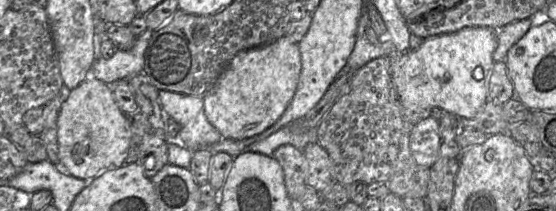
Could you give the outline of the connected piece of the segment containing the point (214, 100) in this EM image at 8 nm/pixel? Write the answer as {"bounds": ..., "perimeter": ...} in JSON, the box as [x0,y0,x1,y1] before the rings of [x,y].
{"bounds":[203,36,301,140],"perimeter":[[[286,36],[258,48],[240,51],[203,96],[204,114],[222,138],[241,140],[258,135],[275,124],[285,112],[296,92],[300,72],[301,56],[298,43]]]}

